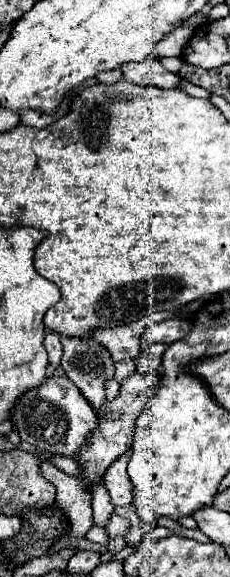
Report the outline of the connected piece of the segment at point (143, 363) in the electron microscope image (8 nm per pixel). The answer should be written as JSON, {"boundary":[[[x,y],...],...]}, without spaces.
{"boundary":[[[149,344],[137,358],[135,358],[135,366],[139,374],[153,374],[153,370],[161,368],[161,356],[165,352],[167,346],[161,344]]]}

